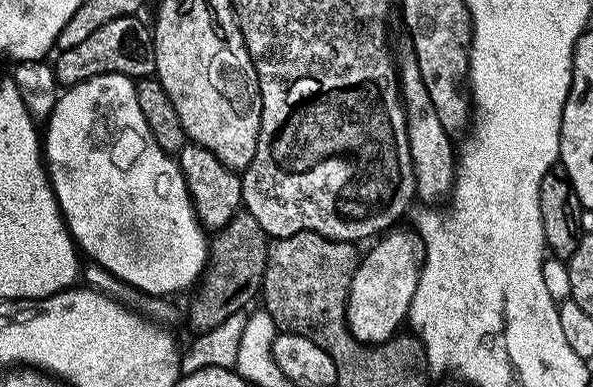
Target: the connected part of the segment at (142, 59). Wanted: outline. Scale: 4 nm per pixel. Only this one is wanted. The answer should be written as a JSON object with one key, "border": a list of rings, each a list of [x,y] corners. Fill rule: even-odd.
{"border":[[[133,16],[114,20],[87,37],[76,48],[63,51],[56,62],[56,78],[64,88],[80,86],[98,76],[121,74],[133,80],[150,78],[156,72],[156,47],[154,34],[140,23],[139,17]]]}

